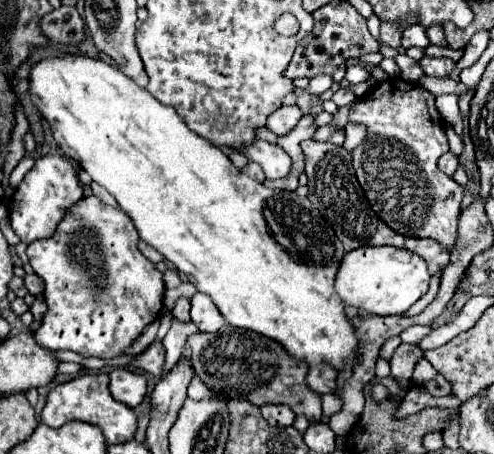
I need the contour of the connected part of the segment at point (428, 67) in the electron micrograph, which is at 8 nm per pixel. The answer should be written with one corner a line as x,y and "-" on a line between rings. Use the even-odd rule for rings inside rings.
423,56
423,58
419,60
419,66
421,66
423,74
447,78
449,72
455,68
455,62
449,60
449,58
429,58
429,56

